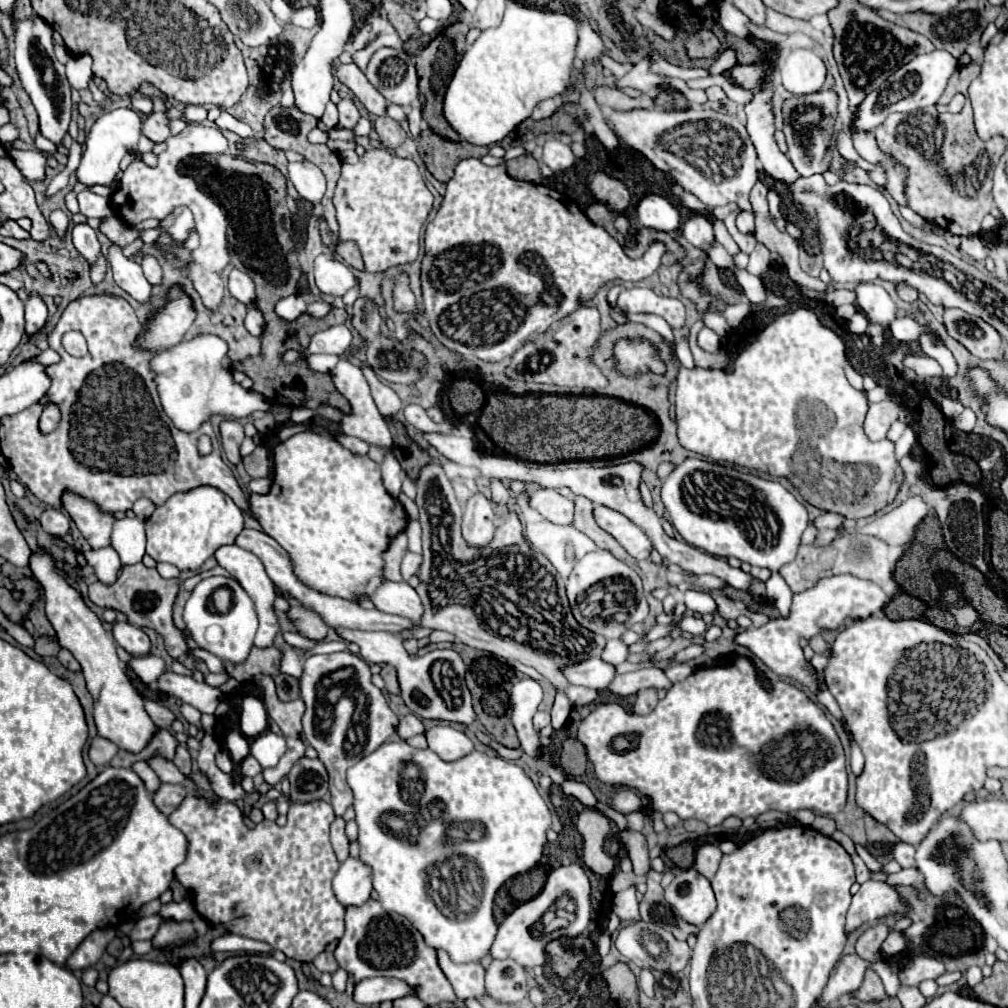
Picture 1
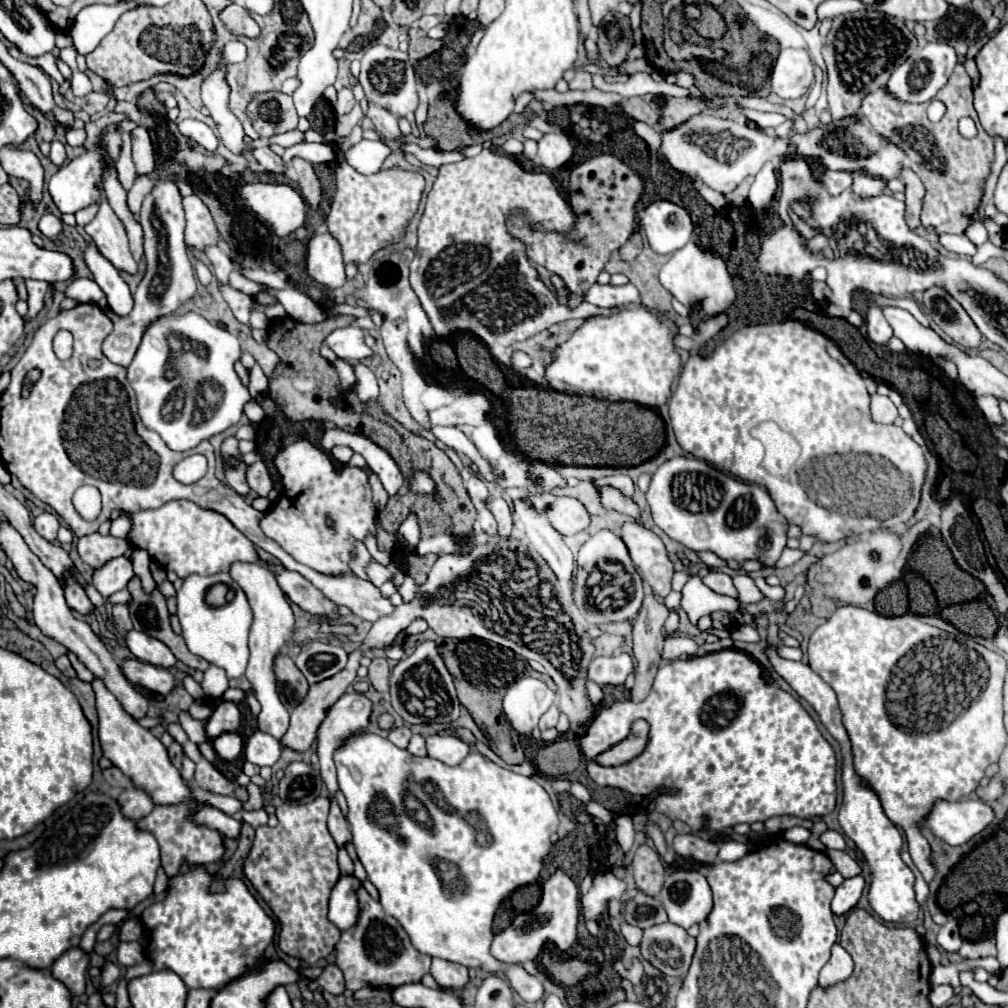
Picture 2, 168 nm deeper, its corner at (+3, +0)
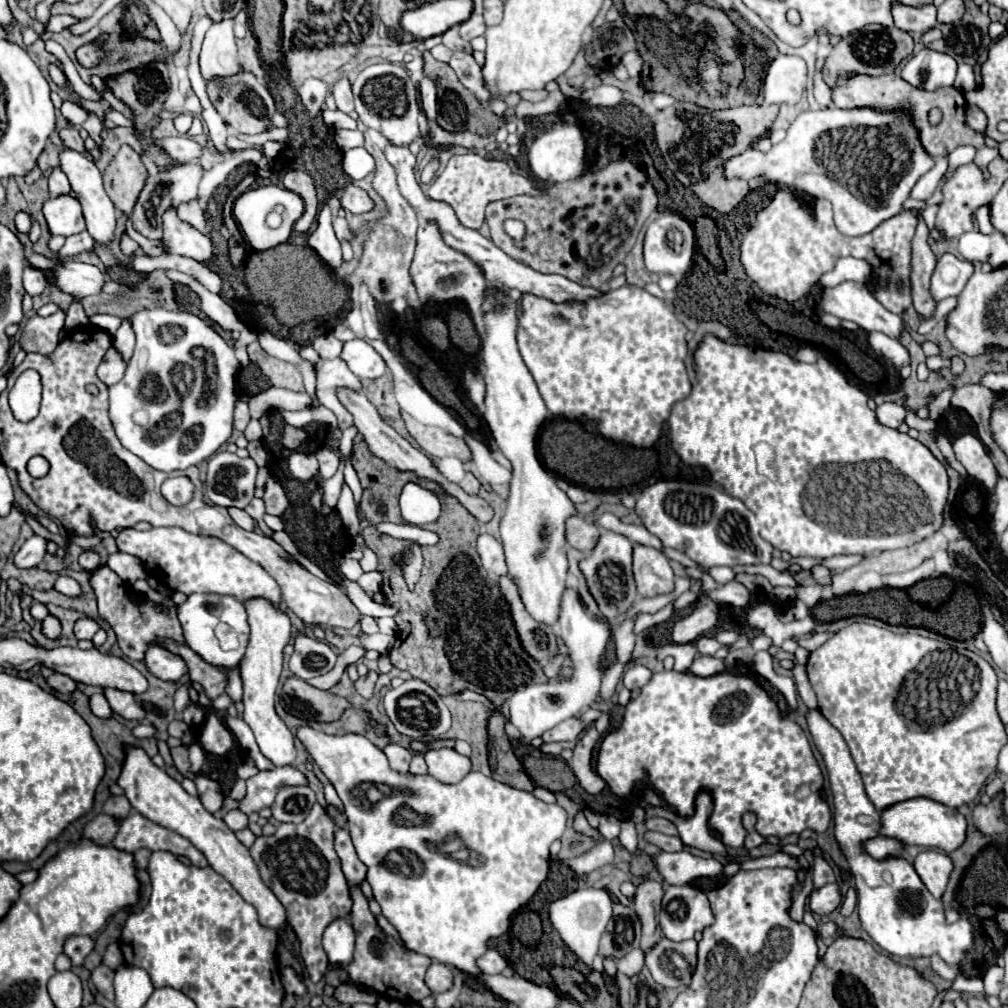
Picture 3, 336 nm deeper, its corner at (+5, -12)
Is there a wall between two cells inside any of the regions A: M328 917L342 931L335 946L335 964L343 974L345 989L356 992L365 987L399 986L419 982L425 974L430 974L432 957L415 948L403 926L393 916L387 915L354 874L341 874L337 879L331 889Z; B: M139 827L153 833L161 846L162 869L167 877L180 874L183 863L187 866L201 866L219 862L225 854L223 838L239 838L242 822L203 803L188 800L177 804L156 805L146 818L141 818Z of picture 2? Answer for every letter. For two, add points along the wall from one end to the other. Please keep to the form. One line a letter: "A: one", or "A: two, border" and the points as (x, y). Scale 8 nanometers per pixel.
A: two, border (362, 886), (357, 894), (359, 908), (355, 922), (341, 930)
B: two, border (200, 803), (199, 809), (193, 818), (199, 823), (214, 827), (223, 837)

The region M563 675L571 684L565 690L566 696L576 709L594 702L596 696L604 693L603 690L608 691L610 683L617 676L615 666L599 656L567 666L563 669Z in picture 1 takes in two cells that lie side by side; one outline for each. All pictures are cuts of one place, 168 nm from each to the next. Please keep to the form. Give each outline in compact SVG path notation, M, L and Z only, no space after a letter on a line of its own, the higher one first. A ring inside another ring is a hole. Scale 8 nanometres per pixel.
M599 656L567 666L563 669L563 675L566 675L571 685L592 688L601 693L604 693L603 690L608 691L610 683L617 676L615 666Z
M570 685L567 690L565 690L568 700L572 703L576 709L582 709L579 706L584 706L584 704L590 704L596 700L596 696L601 696L601 692L593 690L592 688L585 688L578 685Z

